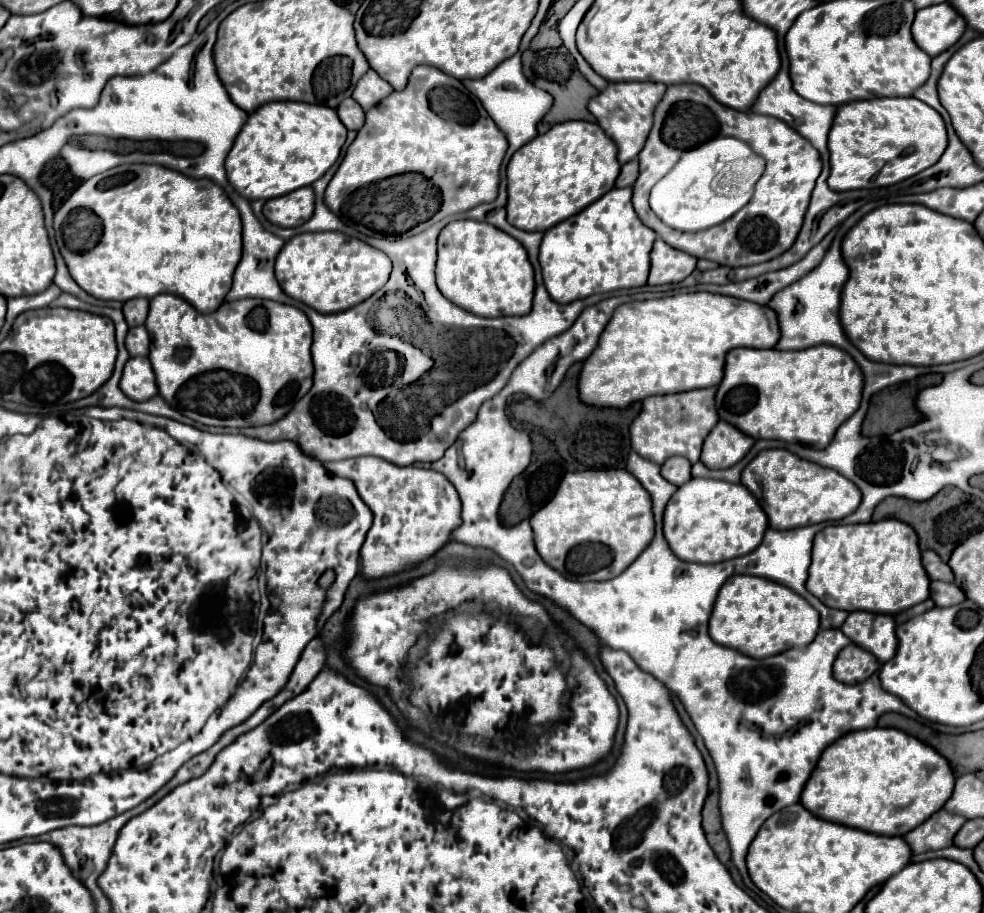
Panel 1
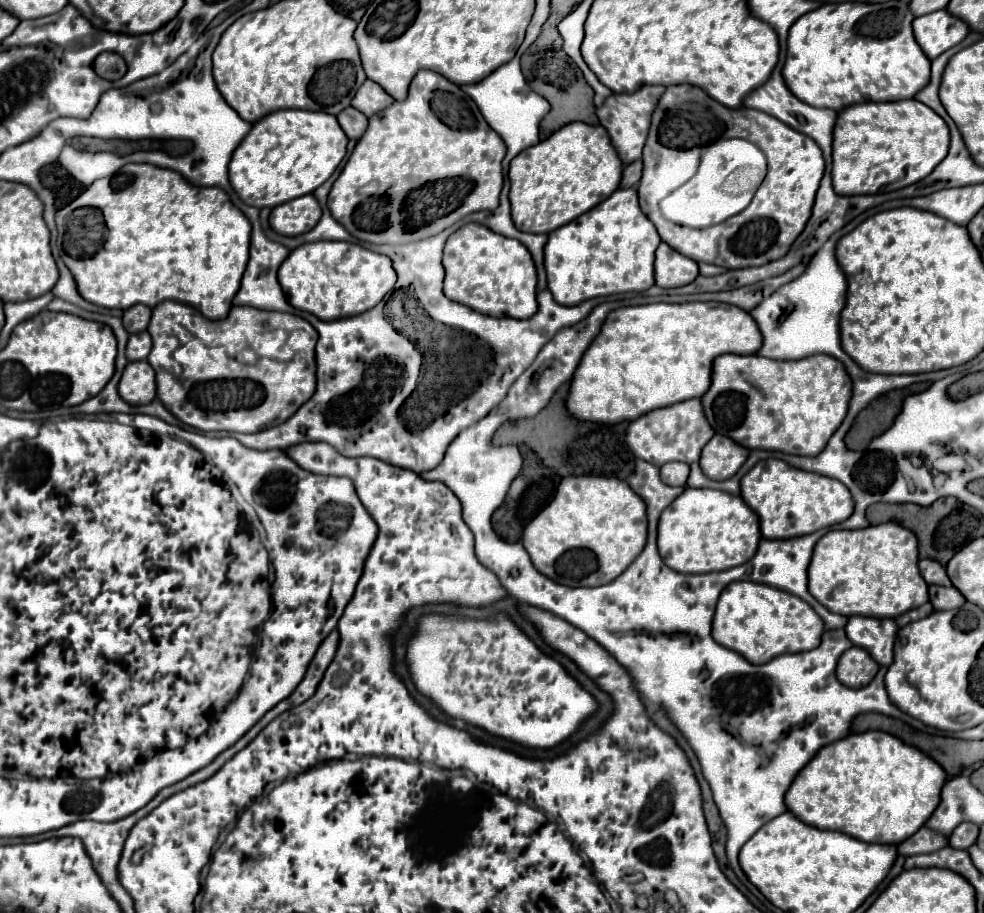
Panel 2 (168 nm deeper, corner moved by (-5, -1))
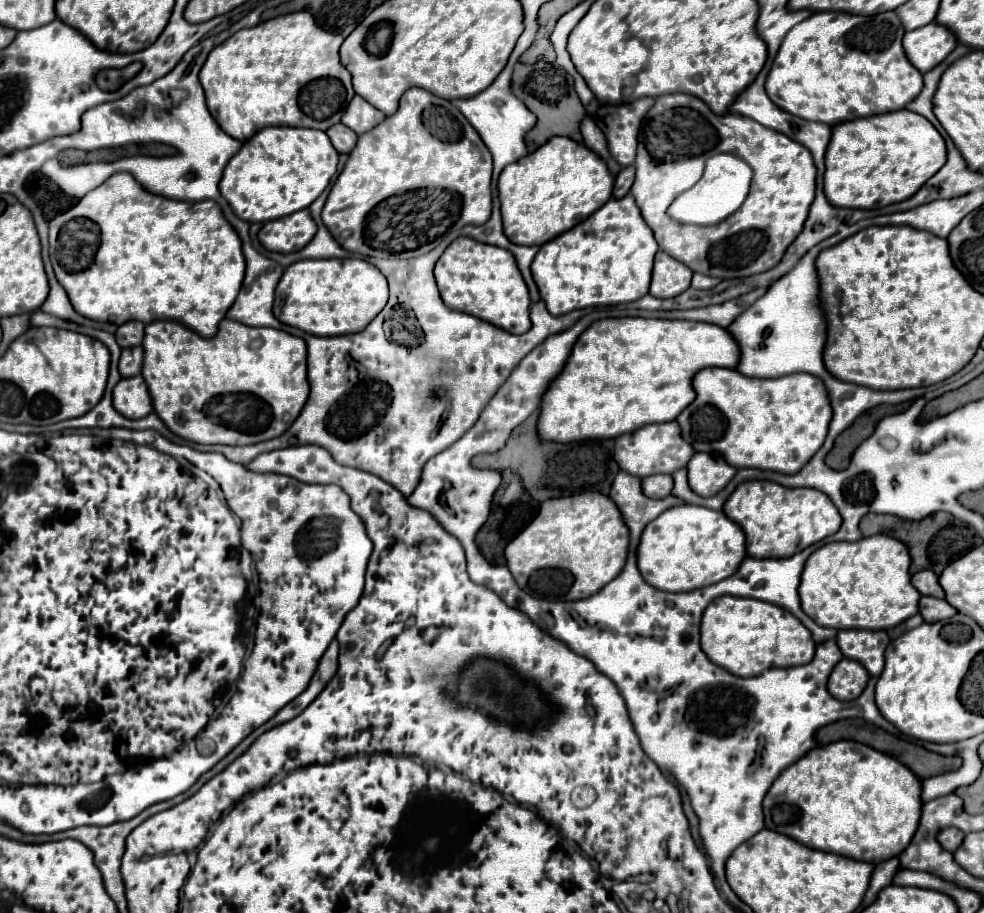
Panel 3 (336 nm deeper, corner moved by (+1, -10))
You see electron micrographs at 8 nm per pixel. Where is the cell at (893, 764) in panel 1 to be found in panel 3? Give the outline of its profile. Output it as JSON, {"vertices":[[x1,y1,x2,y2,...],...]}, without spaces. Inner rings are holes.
{"vertices":[[854,740,810,750,784,770,764,798,766,828,782,832,810,848,866,862,884,862,902,854,918,830,922,782,896,758]]}

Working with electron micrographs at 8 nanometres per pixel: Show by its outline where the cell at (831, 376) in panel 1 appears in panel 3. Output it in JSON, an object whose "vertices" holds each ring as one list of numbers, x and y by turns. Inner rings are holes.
{"vertices":[[704,368,694,376,696,400,676,418,682,436,696,452,722,454,730,466,776,470,782,474,796,474,824,444,832,420,830,396,818,376,798,372,780,378,748,378,730,368]]}

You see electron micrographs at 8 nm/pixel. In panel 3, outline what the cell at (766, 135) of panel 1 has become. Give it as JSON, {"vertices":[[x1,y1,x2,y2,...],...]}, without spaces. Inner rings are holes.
{"vertices":[[666,94,658,96,656,102,658,104,650,108,642,124,644,143,640,142,637,148,635,180,630,192,644,222,654,232,660,250,686,264,690,270,716,278,744,278,774,268,782,260,786,248,802,232,814,200,816,166,810,150,788,136,754,122,752,118,738,114,718,116,700,98,692,98,690,94],[716,146,738,154,752,166,754,176,750,194,738,214,726,218,726,222,720,222,718,226,682,226,668,218,666,208,682,190,692,188,702,178,704,162,708,158,706,152]]}

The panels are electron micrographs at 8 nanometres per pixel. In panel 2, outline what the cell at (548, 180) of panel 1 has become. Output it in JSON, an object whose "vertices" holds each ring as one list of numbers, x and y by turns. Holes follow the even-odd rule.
{"vertices":[[568,123,556,133,552,133,546,141,540,141,534,147,524,149,520,155,510,161,510,203,512,203,512,221,516,229,524,233,550,233,572,219,580,217,588,209,596,207,612,191,618,189,622,177,622,161,616,149,610,143,610,137,602,125,586,125,586,123]]}

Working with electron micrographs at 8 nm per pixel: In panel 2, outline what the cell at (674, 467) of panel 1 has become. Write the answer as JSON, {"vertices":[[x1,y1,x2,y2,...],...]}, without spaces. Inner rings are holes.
{"vertices":[[672,461,672,463,666,463,660,467,660,479,672,487,686,485,688,475,690,475,690,467,680,461]]}

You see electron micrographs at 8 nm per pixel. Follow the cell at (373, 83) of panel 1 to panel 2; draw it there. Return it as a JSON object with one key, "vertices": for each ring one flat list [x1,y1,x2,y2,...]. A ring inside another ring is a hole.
{"vertices":[[370,79,364,81,364,85,356,91,356,97,352,99,352,107,362,111,366,117,376,115,378,111,386,109,392,103,394,103,394,99,380,85,376,85]]}

